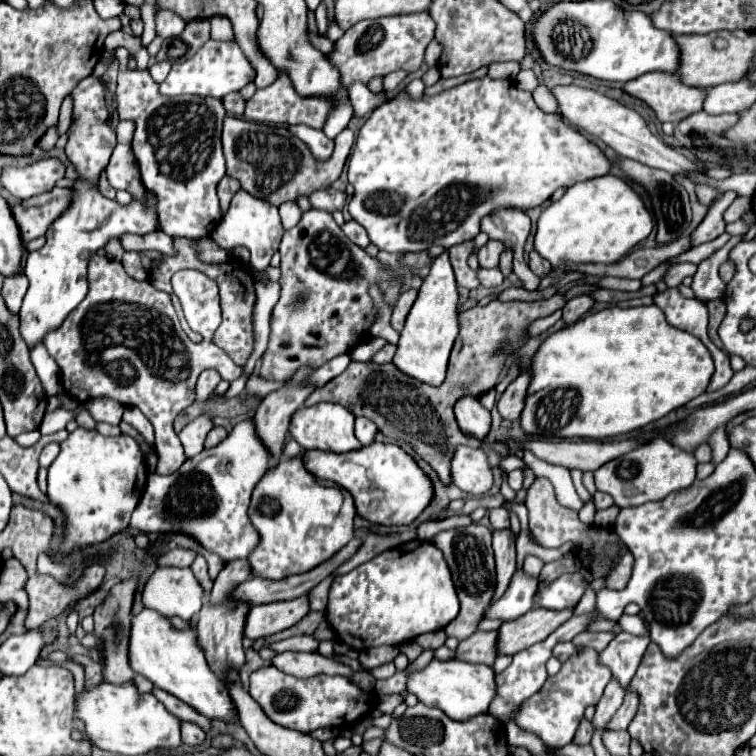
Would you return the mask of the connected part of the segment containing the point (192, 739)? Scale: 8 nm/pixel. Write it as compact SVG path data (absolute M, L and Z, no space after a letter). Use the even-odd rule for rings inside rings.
M182 721L180 731L182 731L182 741L192 747L204 743L204 739L206 739L206 733L200 727L196 727L196 723L190 723L190 721Z

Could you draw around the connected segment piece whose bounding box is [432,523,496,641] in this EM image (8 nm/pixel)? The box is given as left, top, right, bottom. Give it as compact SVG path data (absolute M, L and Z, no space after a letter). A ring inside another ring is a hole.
M472 523L462 529L448 529L440 531L432 543L444 553L446 563L452 571L452 581L458 591L460 599L460 613L458 617L444 629L448 637L456 637L458 641L468 639L476 629L484 609L490 605L496 587L496 569L494 569L494 553L492 553L492 531L480 523Z

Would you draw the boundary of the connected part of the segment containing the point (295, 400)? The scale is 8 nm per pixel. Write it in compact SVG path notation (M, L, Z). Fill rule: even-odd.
M302 367L282 389L270 393L260 403L260 407L254 415L258 439L262 439L262 443L266 443L268 451L272 453L270 455L270 469L276 467L276 463L280 461L282 445L284 445L288 425L290 425L290 417L294 415L294 411L298 407L302 407L306 397L314 391L312 387L300 387L302 379L308 373L312 373L312 369Z

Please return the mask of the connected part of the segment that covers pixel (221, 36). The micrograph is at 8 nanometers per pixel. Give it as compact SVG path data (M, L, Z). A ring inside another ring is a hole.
M212 17L209 19L211 26L211 39L214 41L234 41L234 32L229 19L226 17Z

